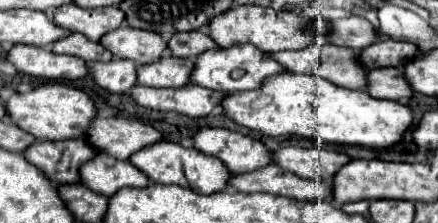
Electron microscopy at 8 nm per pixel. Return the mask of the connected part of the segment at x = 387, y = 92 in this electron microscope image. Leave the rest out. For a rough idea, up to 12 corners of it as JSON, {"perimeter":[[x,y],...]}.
{"perimeter":[[399,68],[369,70],[373,98],[405,100],[413,88]]}

